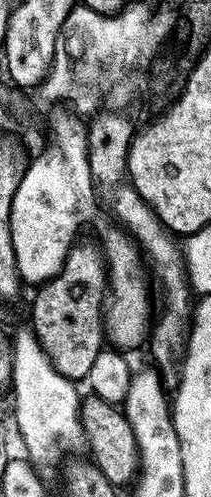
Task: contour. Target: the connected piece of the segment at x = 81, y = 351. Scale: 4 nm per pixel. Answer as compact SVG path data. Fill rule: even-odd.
M83 241L74 244L59 272L34 292L37 294L33 297L31 322L31 328L41 340L42 347L49 352L49 358L59 372L74 383L84 382L88 378L95 364L95 355L99 355L107 337L103 324L107 262L100 244Z

